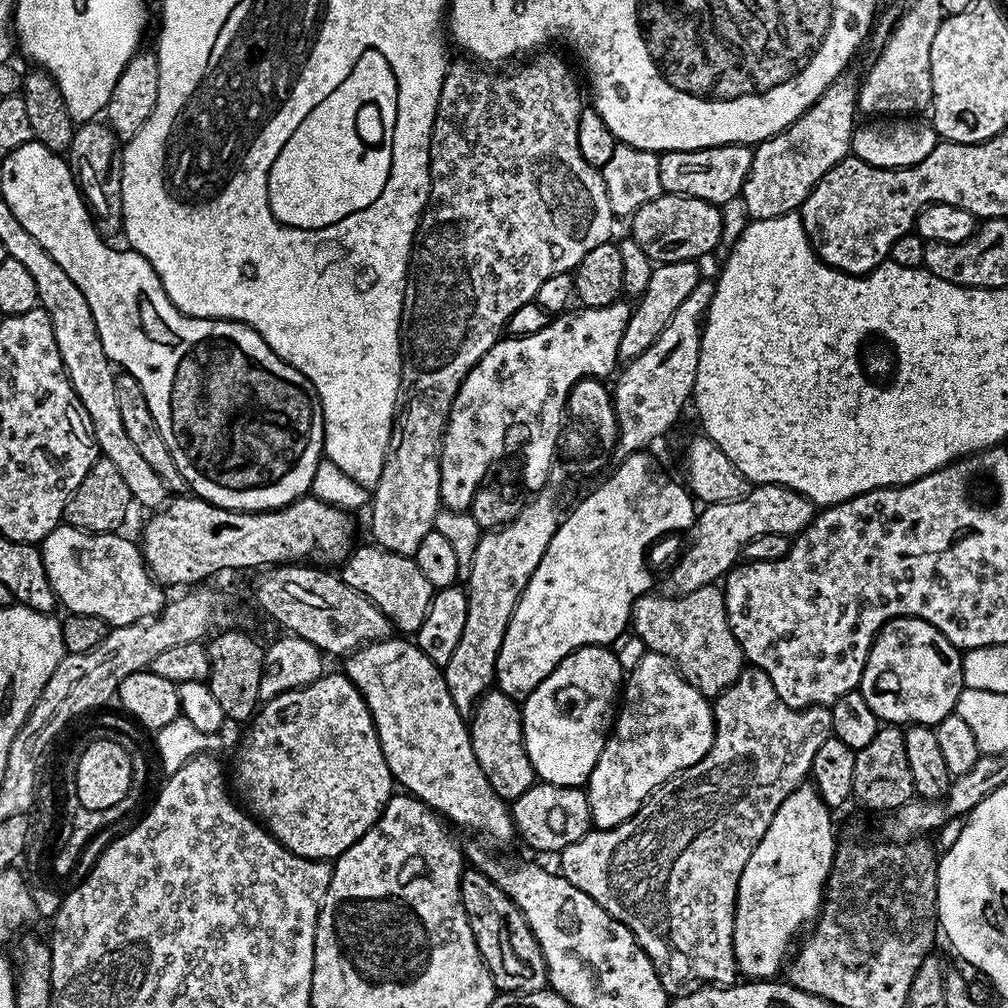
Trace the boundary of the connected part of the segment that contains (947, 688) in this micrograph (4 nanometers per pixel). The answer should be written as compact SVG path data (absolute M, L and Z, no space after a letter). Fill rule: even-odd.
M902 616L899 620L889 620L876 633L872 648L868 652L868 661L864 664L858 691L864 695L870 710L874 710L881 722L892 726L934 726L942 722L942 718L955 713L963 688L961 649L955 648L930 622L919 620L917 616Z

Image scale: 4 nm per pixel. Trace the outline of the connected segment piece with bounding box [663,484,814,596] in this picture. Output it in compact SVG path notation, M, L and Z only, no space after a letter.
M757 484L736 500L703 505L690 532L692 545L673 566L663 591L673 596L685 596L707 584L716 584L736 567L742 556L742 546L758 538L758 534L795 537L795 532L803 533L812 523L813 515L812 501L780 484Z

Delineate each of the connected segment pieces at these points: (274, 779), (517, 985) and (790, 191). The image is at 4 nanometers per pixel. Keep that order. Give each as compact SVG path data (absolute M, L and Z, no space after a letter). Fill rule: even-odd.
M325 671L323 676L320 676L306 686L292 688L289 692L278 694L272 700L263 701L259 705L250 727L252 729L249 730L248 737L245 738L244 745L240 748L240 757L237 758L234 764L234 782L232 781L232 786L235 795L250 809L251 815L267 828L268 833L277 842L282 846L286 846L286 850L290 850L294 855L301 856L307 860L326 860L332 862L346 850L350 850L350 846L354 846L354 842L361 840L376 825L376 821L379 820L384 812L384 807L387 806L388 801L394 795L392 771L390 766L386 766L386 758L382 754L380 739L376 733L376 727L372 721L370 710L364 701L364 696L358 690L358 686L354 686L352 679L343 671Z
M465 867L460 876L460 901L468 915L470 930L492 981L501 993L542 992L549 987L542 950L518 910L518 906L480 869Z
M845 74L830 82L825 92L813 102L796 121L781 132L772 133L769 140L762 140L755 145L750 162L750 170L746 174L746 182L742 186L739 197L744 202L752 220L765 220L775 216L784 216L787 212L796 212L810 194L813 186L827 174L830 169L843 160L852 151L852 119L858 116L858 80Z

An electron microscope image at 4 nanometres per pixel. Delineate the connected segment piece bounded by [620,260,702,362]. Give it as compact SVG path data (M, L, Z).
M694 260L656 264L653 267L650 282L646 286L646 290L635 301L636 308L634 304L629 311L628 321L622 330L621 361L627 362L638 358L638 354L642 354L642 350L650 350L650 346L654 346L658 334L662 334L662 330L666 330L666 322L670 322L670 318L674 318L674 310L678 310L678 306L682 306L684 299L690 295L690 290L694 290L694 286L700 284L702 279L700 267L701 265Z

